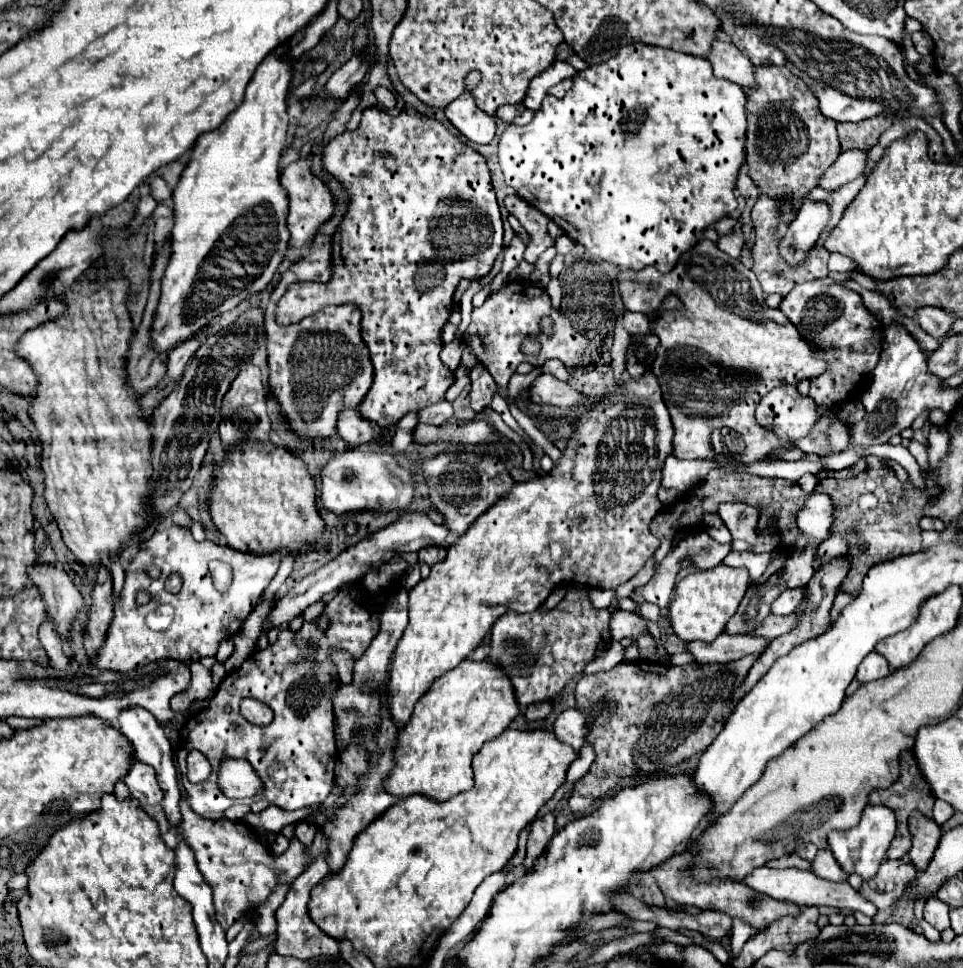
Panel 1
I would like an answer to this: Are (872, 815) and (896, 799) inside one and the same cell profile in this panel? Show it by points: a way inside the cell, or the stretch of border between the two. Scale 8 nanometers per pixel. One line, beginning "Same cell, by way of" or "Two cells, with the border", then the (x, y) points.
Two cells, with the border (868, 805), (888, 806), (895, 813), (896, 836), (895, 839), (891, 842), (890, 848), (887, 850), (886, 858)

